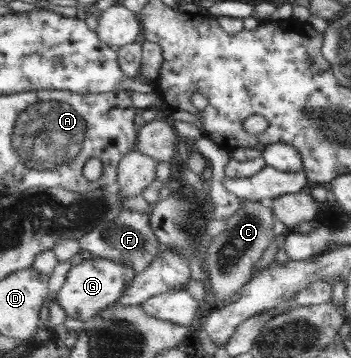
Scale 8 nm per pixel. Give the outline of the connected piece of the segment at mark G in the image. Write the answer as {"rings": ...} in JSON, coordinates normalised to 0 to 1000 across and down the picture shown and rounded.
{"rings":[[[268,712],[222,740],[202,743],[157,844],[171,849],[194,885],[239,902],[265,899],[268,885],[279,885],[356,824],[356,813],[379,791],[387,765],[382,746],[365,737]]]}

